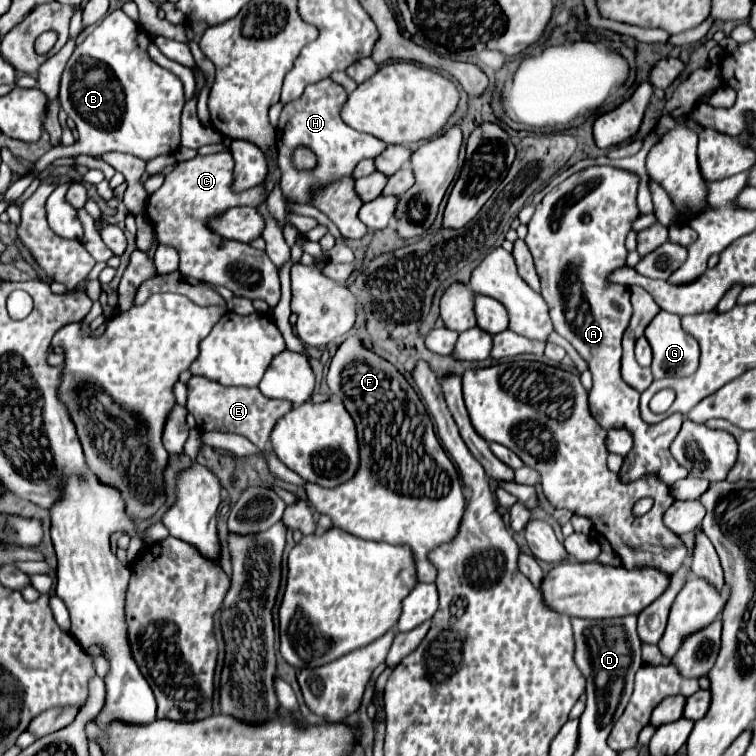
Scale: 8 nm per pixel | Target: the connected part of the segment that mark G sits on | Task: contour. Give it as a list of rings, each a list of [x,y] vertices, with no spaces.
[[[660,311],[650,325],[646,327],[646,339],[654,351],[652,359],[652,375],[654,379],[664,379],[664,377],[690,377],[698,369],[698,359],[700,359],[700,347],[698,341],[694,341],[692,335],[688,335],[682,325],[680,317],[668,311]]]

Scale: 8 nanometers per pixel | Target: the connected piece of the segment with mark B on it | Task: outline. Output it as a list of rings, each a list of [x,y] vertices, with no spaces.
[[[122,9],[108,13],[102,19],[102,23],[80,45],[76,45],[74,53],[70,55],[70,59],[66,63],[62,79],[60,79],[58,101],[60,101],[60,107],[68,113],[68,117],[76,123],[76,129],[80,135],[78,143],[52,147],[37,161],[35,169],[30,175],[18,179],[6,191],[6,195],[4,195],[6,201],[14,203],[24,193],[24,189],[32,183],[32,179],[38,177],[38,174],[48,164],[59,158],[75,157],[80,154],[98,157],[98,155],[104,155],[110,151],[120,151],[120,153],[130,153],[134,157],[148,161],[148,159],[154,159],[164,153],[176,153],[176,149],[180,147],[180,113],[184,107],[182,81],[174,73],[156,65],[150,59],[148,45],[150,45],[148,35],[138,27],[138,23],[134,19],[126,17]]]

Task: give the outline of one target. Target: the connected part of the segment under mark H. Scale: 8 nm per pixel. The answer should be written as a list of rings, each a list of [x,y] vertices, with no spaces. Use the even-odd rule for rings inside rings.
[[[322,79],[316,85],[308,85],[300,99],[284,105],[278,129],[276,129],[276,145],[278,145],[278,163],[280,163],[280,187],[286,199],[294,199],[300,205],[308,205],[308,189],[324,189],[332,181],[340,177],[352,177],[358,161],[366,157],[378,157],[386,145],[368,135],[352,129],[340,117],[340,109],[346,101],[346,91],[342,85],[332,79]],[[296,145],[310,147],[318,157],[318,167],[314,171],[298,171],[292,167],[292,151]]]

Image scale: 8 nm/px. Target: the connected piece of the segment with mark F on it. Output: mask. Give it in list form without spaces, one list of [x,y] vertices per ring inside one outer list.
[[[348,337],[338,347],[328,369],[328,387],[334,397],[342,399],[346,411],[352,415],[356,423],[360,443],[360,469],[356,477],[334,489],[322,489],[314,483],[308,483],[306,493],[310,503],[318,513],[328,515],[334,527],[348,531],[360,539],[408,545],[414,551],[418,581],[434,583],[436,567],[432,565],[432,561],[428,561],[428,553],[436,549],[436,545],[444,545],[452,541],[452,537],[456,537],[460,521],[464,517],[466,499],[462,493],[460,475],[454,463],[444,453],[434,433],[430,415],[426,413],[416,391],[402,377],[402,373],[398,373],[398,369],[392,367],[386,359],[364,349],[358,337]]]

